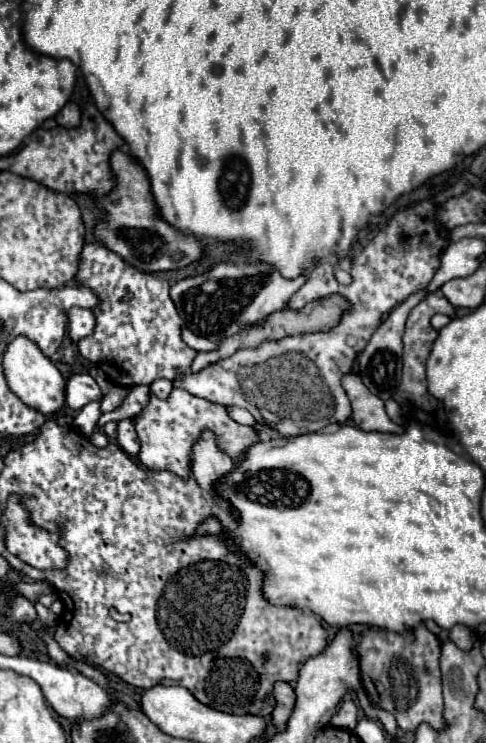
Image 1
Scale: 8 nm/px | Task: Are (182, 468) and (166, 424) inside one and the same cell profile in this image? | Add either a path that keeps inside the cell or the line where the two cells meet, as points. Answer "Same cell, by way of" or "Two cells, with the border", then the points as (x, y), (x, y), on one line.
Same cell, by way of (184, 463)

